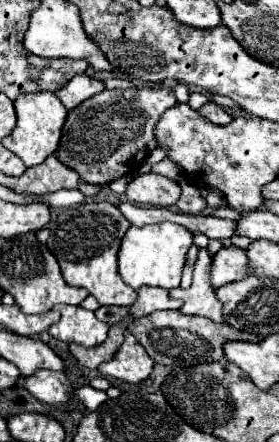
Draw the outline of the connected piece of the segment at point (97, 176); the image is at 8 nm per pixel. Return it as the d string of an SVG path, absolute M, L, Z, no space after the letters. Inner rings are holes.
M104 89L102 93L90 97L86 103L68 111L56 157L66 167L74 169L80 175L80 181L108 185L112 179L132 171L132 165L140 165L148 153L156 149L152 133L154 123L174 103L176 97L170 89ZM137 92L138 101L134 101Z

